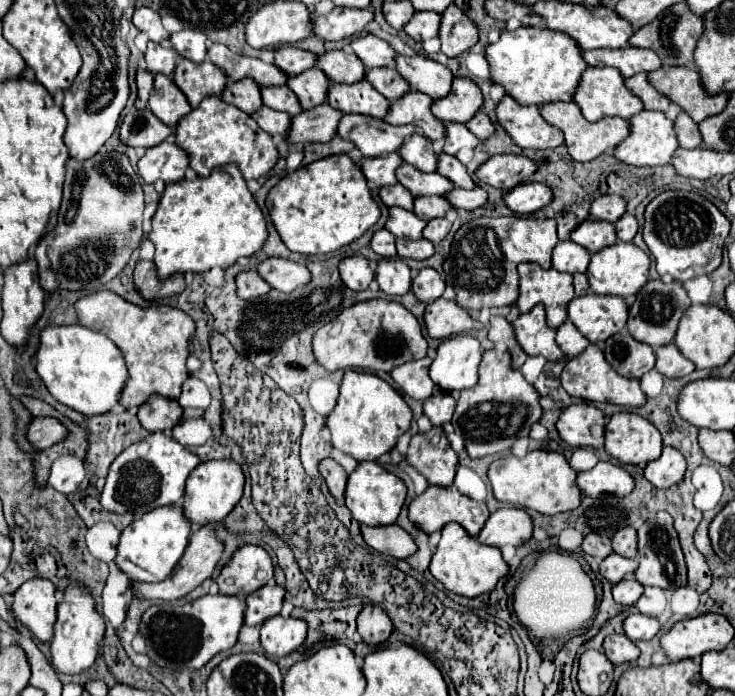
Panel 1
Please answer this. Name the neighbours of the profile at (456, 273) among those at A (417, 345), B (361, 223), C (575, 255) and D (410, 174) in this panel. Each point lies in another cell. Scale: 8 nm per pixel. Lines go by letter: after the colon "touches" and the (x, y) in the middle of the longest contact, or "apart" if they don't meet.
A: apart
B: apart
C: touches (551, 253)
D: apart

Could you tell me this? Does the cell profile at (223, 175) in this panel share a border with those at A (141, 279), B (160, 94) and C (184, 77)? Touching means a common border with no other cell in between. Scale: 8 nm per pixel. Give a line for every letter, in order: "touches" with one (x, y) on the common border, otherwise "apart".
A: touches (158, 276)
B: apart
C: apart

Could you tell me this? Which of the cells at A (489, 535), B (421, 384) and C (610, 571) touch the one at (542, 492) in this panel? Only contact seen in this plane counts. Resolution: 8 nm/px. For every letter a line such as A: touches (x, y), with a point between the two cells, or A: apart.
A: touches (517, 506)
B: apart
C: apart

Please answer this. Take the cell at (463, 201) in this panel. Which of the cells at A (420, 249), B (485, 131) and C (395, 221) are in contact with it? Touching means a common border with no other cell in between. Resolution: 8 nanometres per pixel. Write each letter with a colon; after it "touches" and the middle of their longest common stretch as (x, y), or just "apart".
A: apart
B: apart
C: apart

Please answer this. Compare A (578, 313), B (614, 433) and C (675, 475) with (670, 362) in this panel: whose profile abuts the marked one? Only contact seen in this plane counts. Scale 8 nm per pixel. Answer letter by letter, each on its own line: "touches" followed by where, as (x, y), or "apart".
A: apart
B: apart
C: apart

